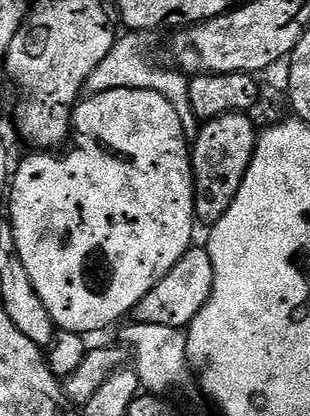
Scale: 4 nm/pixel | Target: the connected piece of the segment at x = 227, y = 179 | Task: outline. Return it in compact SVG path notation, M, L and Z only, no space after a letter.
M248 113L208 119L191 142L193 159L193 213L198 223L212 224L231 208L257 147L258 127Z

